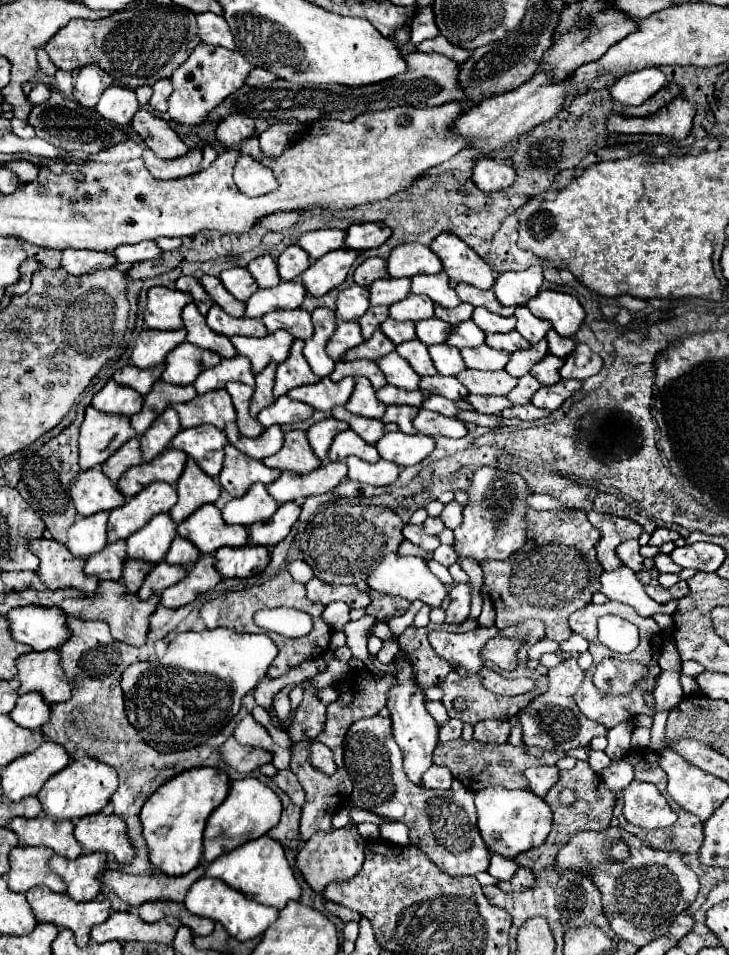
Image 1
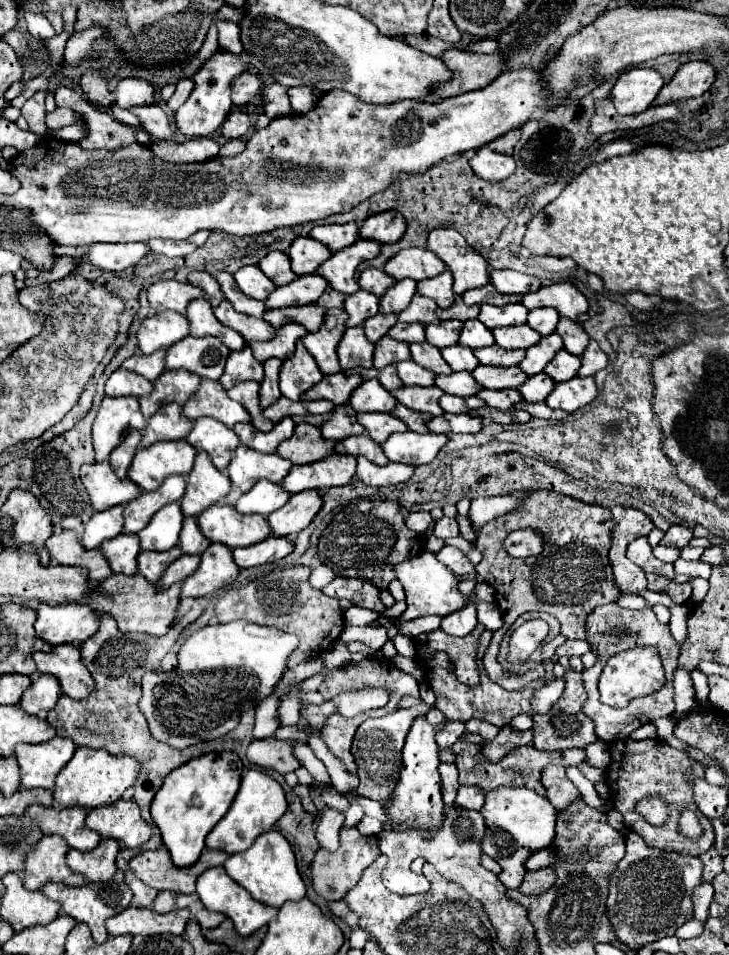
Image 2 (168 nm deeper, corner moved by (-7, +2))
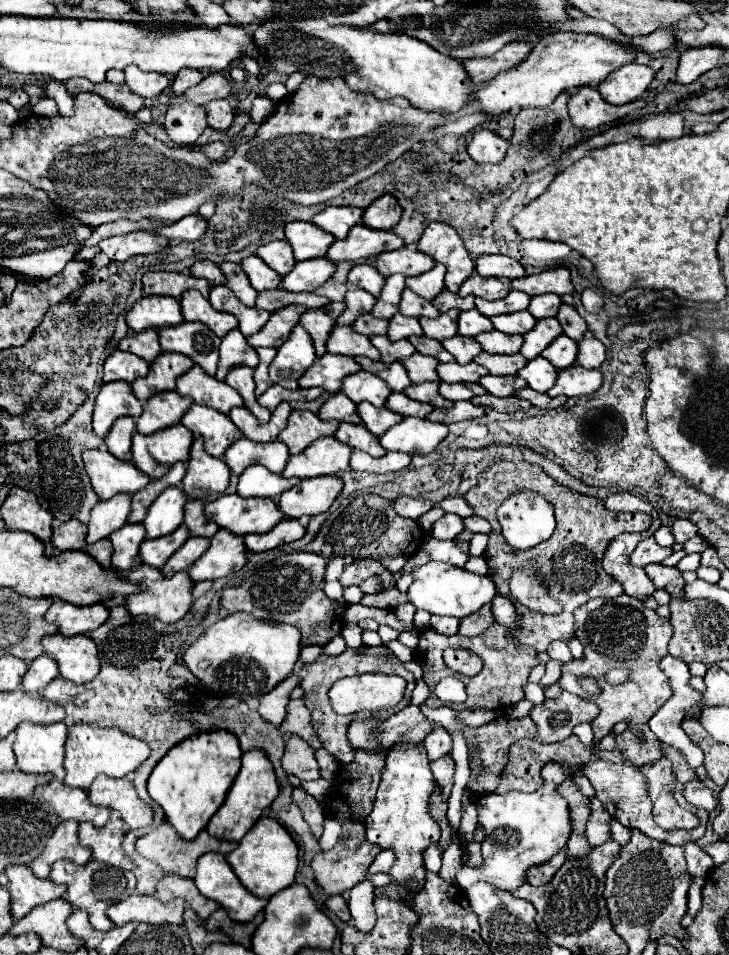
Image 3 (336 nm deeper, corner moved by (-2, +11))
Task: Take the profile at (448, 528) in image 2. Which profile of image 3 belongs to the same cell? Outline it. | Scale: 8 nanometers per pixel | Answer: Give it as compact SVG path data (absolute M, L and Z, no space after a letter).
M445 514L433 524L433 538L439 540L453 540L459 532L463 532L463 520L457 514Z

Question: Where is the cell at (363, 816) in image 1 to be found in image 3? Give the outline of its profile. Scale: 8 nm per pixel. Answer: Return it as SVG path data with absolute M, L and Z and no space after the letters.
M287 736L285 738L283 770L287 774L297 776L299 780L321 778L321 770L319 770L315 756L313 756L313 748L305 740L301 740L299 736Z

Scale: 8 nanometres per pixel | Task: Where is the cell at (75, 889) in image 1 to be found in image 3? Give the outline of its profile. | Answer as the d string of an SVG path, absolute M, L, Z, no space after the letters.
M109 820L107 826L103 828L93 828L89 822L79 824L79 844L89 848L93 854L93 860L119 866L123 860L123 850L121 850L121 840L125 836L125 822L121 820Z

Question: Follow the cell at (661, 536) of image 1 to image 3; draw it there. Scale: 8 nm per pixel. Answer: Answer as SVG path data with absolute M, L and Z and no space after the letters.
M675 520L673 526L671 526L671 532L675 536L675 542L683 544L685 540L689 540L691 536L697 534L697 528L689 520Z

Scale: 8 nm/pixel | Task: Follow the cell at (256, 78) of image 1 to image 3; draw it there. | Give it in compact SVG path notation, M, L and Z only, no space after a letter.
M213 72L207 78L203 78L201 84L189 88L189 92L185 92L183 96L173 96L169 104L181 104L185 100L191 100L195 104L207 104L211 100L229 98L231 94L233 94L233 82L229 80L229 76L221 72Z

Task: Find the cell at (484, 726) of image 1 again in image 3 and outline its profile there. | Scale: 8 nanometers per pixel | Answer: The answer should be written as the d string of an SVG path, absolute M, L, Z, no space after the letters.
M529 716L515 722L497 718L485 726L467 728L465 736L469 744L481 746L483 772L481 776L477 776L477 780L471 780L469 786L477 796L483 796L495 790L497 778L507 764L509 746L519 738L535 738L535 724Z

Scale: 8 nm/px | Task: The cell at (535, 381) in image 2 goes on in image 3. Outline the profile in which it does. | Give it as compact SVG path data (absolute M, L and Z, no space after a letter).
M537 356L535 360L527 362L527 366L521 368L521 372L517 372L517 376L521 376L529 384L529 388L537 392L547 392L557 380L557 370L555 366L551 366L549 360Z

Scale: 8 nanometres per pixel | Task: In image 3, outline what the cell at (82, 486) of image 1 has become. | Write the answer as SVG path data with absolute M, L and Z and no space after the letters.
M85 450L85 470L91 478L95 494L105 500L115 494L133 494L149 484L149 476L133 468L131 462L121 462L107 450Z

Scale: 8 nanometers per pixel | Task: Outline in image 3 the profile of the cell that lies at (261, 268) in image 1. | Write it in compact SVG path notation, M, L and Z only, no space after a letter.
M269 242L265 246L259 246L257 256L279 276L285 276L295 266L295 258L287 242Z

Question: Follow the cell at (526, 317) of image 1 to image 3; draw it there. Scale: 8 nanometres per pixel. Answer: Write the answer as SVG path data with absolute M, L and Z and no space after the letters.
M541 294L531 298L531 304L527 310L535 320L543 320L549 316L557 316L559 306L561 306L561 298L557 294Z

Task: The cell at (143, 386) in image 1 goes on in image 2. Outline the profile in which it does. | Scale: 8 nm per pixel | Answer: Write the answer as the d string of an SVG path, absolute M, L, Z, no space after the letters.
M158 349L152 355L132 355L122 363L122 367L128 371L136 371L142 377L154 381L164 371L164 357L166 349Z

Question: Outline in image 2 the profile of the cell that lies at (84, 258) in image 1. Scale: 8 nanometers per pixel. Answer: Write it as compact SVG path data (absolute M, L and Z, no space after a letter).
M98 243L88 249L88 261L104 271L122 271L150 253L146 243Z

